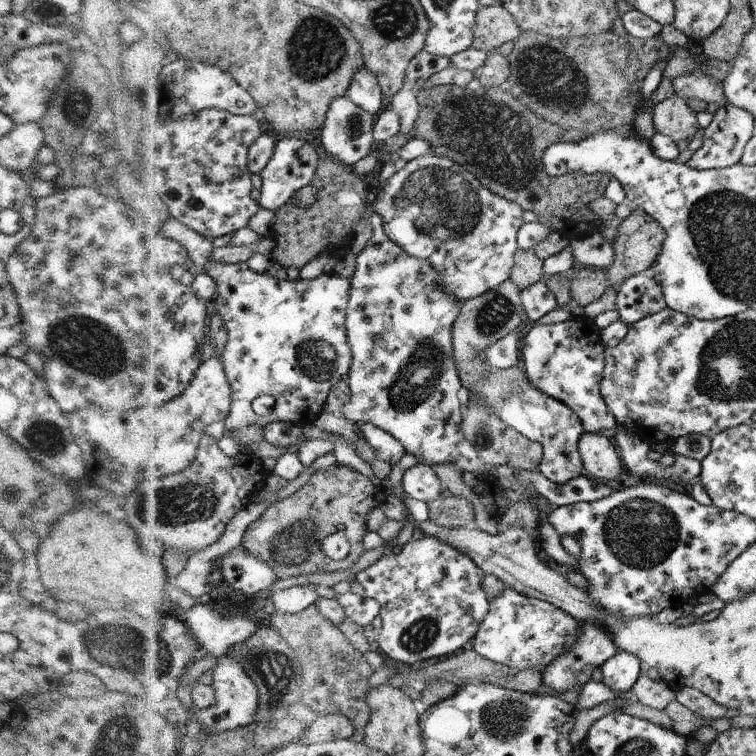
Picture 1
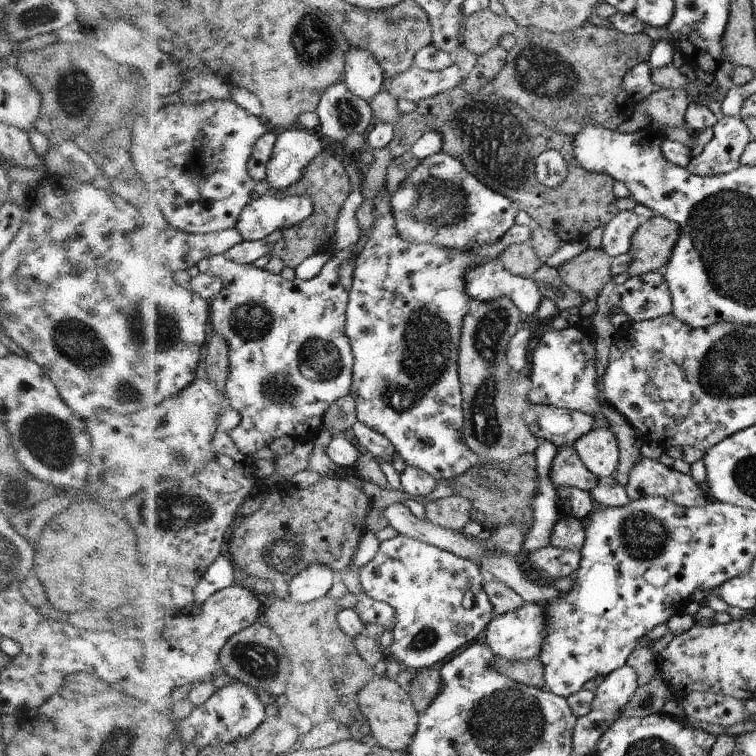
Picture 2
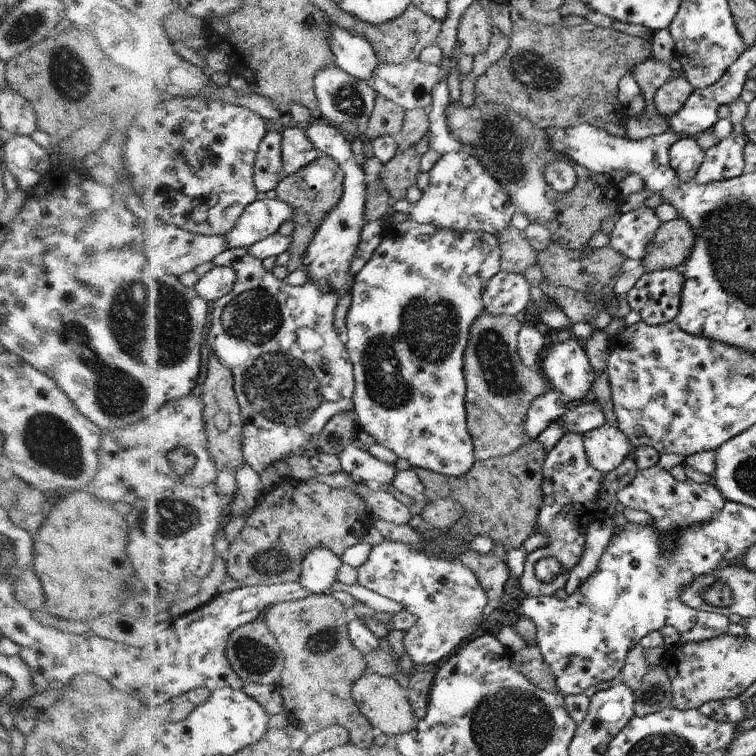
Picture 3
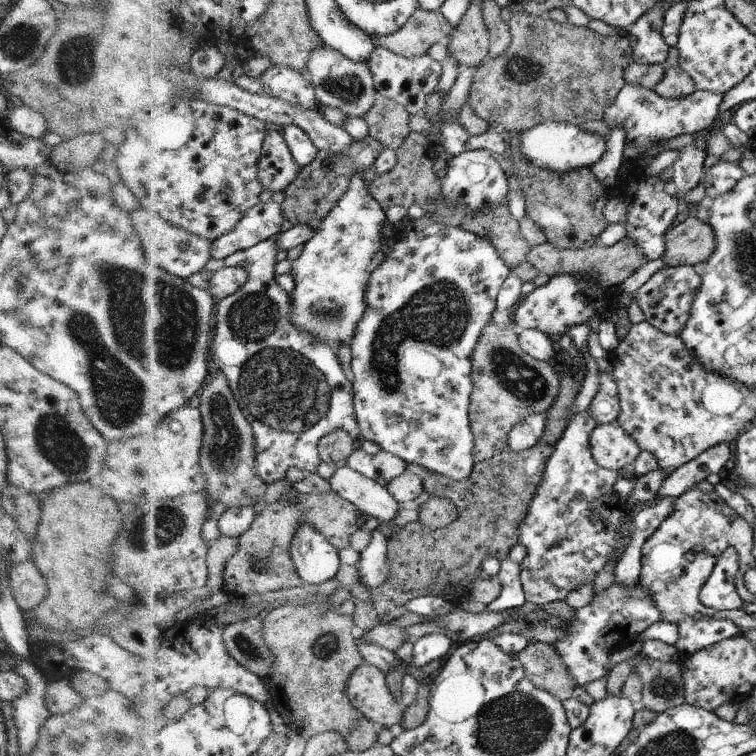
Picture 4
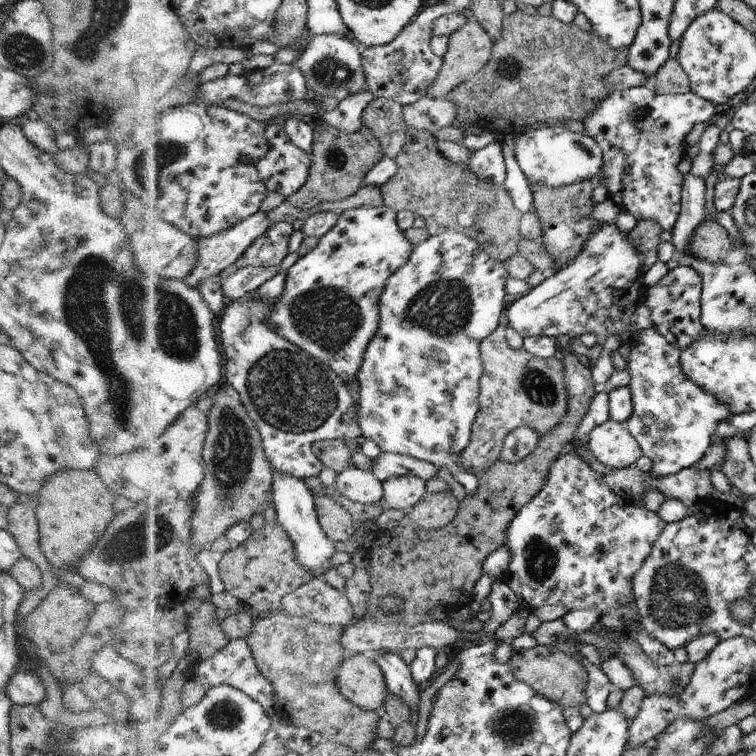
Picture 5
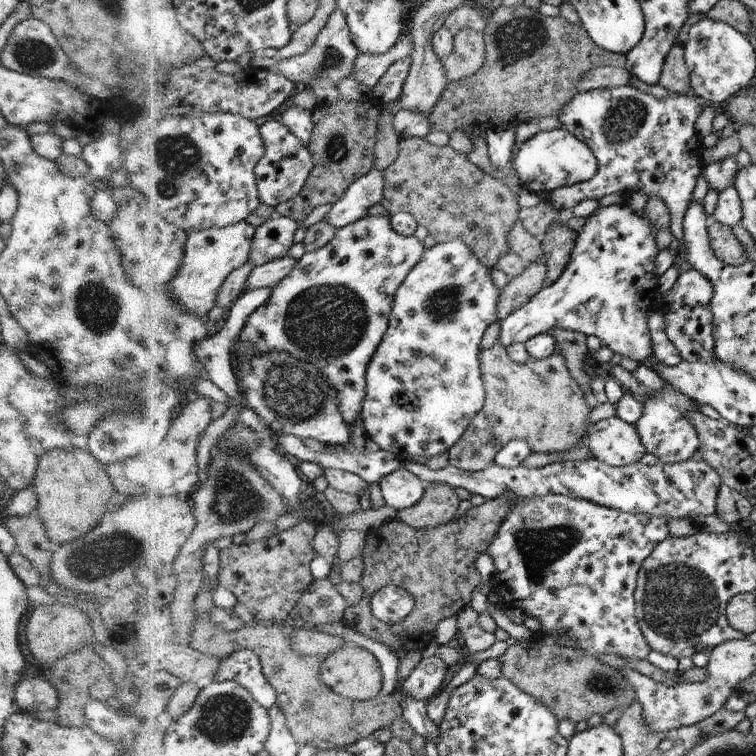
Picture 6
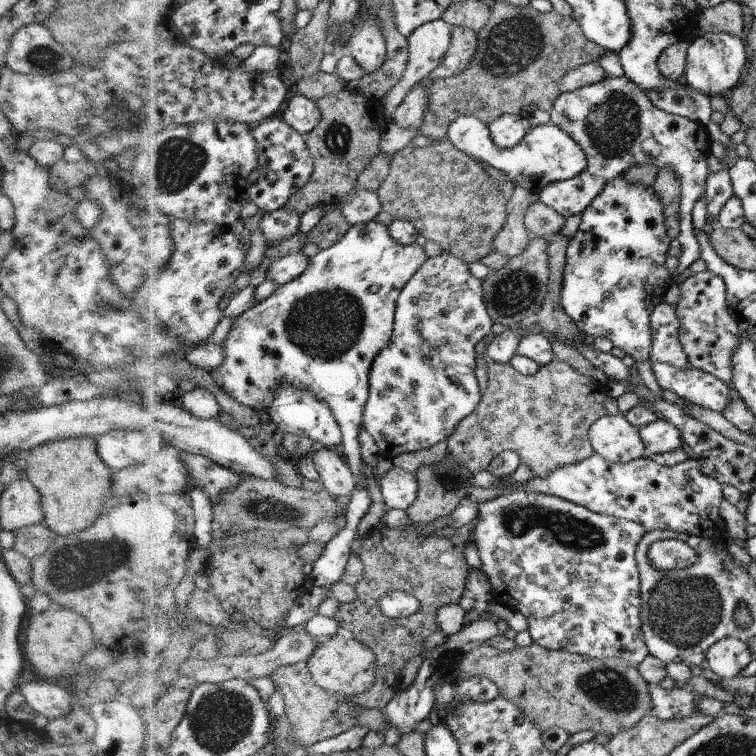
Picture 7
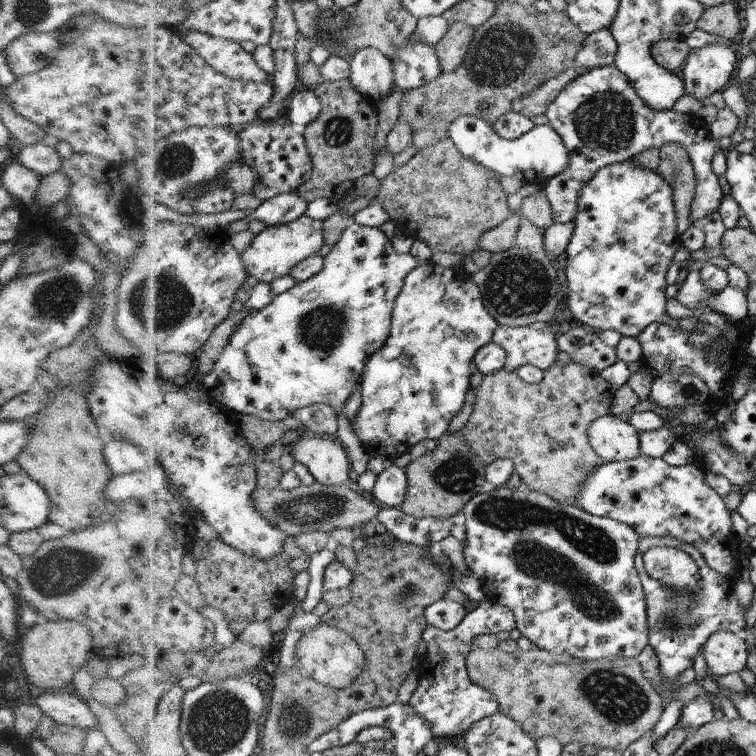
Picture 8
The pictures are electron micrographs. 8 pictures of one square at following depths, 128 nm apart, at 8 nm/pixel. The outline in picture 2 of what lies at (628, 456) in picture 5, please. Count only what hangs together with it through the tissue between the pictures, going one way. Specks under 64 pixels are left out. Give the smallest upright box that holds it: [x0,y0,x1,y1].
[576,423,618,479]

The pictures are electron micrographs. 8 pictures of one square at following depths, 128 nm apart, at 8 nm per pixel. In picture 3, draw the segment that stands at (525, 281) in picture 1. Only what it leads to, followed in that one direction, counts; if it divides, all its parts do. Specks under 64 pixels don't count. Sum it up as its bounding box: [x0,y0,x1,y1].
[496,225,538,276]

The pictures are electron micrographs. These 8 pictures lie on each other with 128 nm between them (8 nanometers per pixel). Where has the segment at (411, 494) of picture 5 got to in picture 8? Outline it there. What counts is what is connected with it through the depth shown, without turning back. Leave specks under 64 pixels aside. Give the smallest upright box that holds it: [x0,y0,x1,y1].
[372,465,409,509]

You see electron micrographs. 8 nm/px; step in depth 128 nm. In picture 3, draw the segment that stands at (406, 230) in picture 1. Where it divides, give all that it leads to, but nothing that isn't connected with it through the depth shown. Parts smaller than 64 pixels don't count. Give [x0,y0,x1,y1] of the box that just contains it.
[394,150,532,316]

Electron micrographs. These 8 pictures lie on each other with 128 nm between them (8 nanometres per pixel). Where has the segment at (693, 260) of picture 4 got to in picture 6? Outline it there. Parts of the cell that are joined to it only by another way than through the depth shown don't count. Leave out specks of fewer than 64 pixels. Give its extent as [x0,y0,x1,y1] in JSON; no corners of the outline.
[707,221,748,266]

